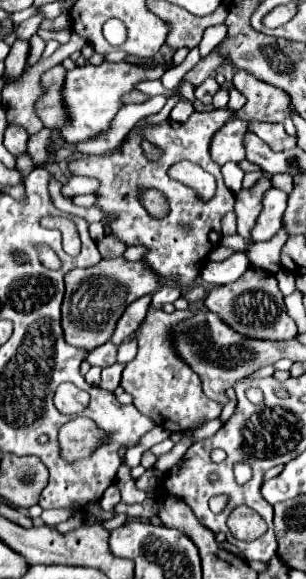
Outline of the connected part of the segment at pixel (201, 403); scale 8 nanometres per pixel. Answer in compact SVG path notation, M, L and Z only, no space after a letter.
M149 311L141 331L139 331L139 341L137 341L137 357L125 365L123 371L123 381L121 387L133 395L133 405L147 417L151 417L159 427L167 429L167 431L187 431L199 423L207 423L211 419L217 419L221 415L223 405L211 401L203 389L201 389L201 379L199 375L179 357L177 349L175 349L175 337L173 337L173 327L179 325L181 321L191 319L193 313L191 311L175 311L175 313L165 313L165 311Z

